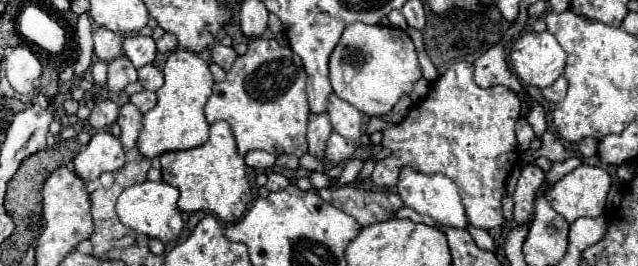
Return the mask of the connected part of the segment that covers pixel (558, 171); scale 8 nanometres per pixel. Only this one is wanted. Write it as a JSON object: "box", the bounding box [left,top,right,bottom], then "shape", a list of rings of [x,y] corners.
{"box":[547,158,581,186],"shape":[[[569,158],[565,162],[555,162],[551,166],[551,170],[547,172],[547,180],[549,180],[549,186],[553,186],[559,178],[563,178],[565,174],[569,174],[571,170],[575,170],[577,166],[581,166],[581,158]]]}

